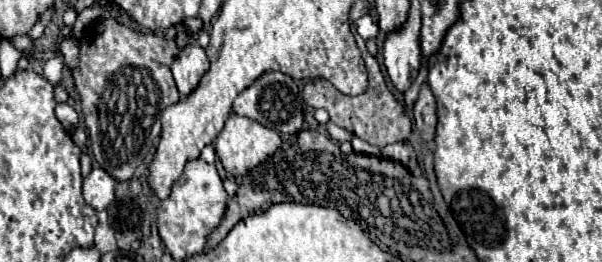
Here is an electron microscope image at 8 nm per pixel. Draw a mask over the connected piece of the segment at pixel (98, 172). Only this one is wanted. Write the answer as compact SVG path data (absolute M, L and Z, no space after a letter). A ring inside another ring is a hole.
M93 168L83 180L83 198L97 212L105 210L115 198L115 180L103 168Z

